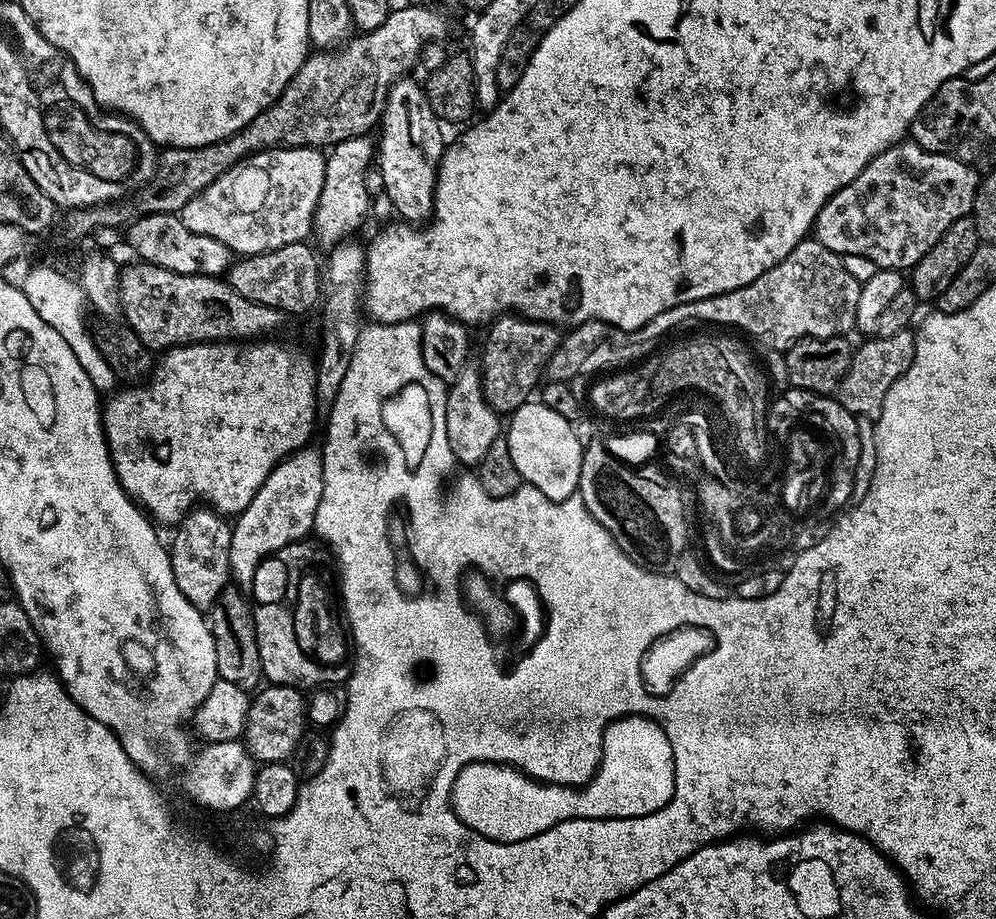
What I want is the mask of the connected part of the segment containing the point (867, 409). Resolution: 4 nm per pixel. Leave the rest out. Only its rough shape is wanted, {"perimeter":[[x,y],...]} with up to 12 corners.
{"perimeter":[[873,335],[838,389],[853,416],[880,418],[890,386],[914,362],[916,337]]}

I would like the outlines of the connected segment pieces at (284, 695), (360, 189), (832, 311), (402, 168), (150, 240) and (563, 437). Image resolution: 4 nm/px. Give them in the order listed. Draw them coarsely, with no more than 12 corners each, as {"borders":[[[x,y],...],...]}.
{"borders":[[[268,684],[242,733],[260,764],[278,764],[306,729],[305,693]],[[369,135],[333,145],[312,216],[317,245],[343,243],[369,215]],[[805,238],[754,282],[662,310],[654,342],[688,319],[772,344],[856,326],[861,281]],[[399,80],[378,123],[393,213],[432,215],[446,139],[423,83]],[[170,212],[137,215],[129,246],[143,263],[223,277],[233,252]],[[540,400],[511,413],[510,456],[552,501],[577,493],[583,441]]]}

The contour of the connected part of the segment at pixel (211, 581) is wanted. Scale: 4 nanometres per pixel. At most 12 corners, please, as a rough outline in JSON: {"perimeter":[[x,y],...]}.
{"perimeter":[[198,506],[169,549],[174,580],[209,611],[231,577],[231,525]]}

